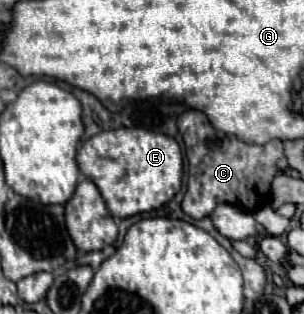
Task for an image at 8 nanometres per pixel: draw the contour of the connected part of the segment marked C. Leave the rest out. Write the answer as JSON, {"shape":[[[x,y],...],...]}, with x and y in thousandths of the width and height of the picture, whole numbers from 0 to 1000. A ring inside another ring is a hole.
{"shape":[[[609,350],[582,376],[582,408],[609,452],[609,484],[622,503],[622,529],[635,529],[641,554],[615,580],[615,611],[602,631],[602,669],[628,694],[674,694],[701,675],[701,662],[727,643],[753,643],[793,656],[819,675],[885,650],[885,592],[891,573],[918,554],[911,510],[931,497],[924,446],[891,446],[872,465],[806,459],[780,433],[753,433],[714,408],[701,408],[681,369],[655,350]]]}

